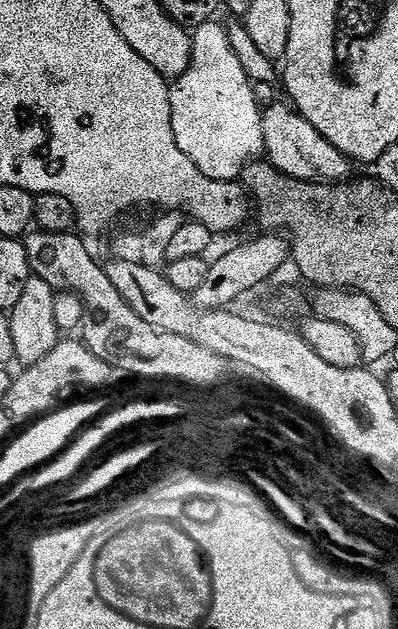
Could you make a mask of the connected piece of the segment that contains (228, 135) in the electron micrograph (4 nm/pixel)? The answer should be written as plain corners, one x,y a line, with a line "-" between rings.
208,21
191,31
190,62
168,91
170,124
178,148
194,160
198,172
219,182
235,182
249,162
264,154
262,108
256,104
253,83
242,72
242,62
234,56
225,27

